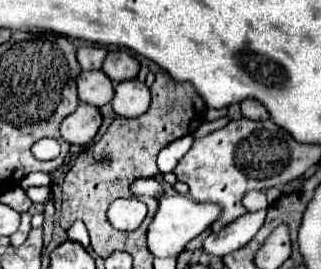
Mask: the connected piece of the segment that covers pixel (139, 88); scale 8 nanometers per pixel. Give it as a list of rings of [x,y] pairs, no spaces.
[[[137,79],[121,81],[115,85],[115,97],[111,101],[113,109],[121,117],[139,117],[151,105],[149,87]]]

